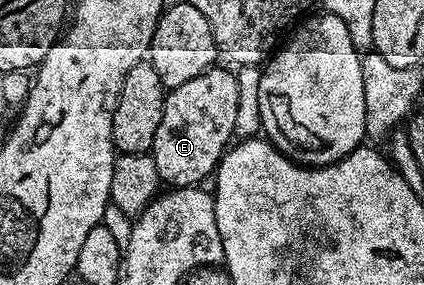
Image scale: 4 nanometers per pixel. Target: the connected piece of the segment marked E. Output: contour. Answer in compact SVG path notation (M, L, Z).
M211 68L200 76L192 76L188 84L180 84L180 88L169 91L162 103L162 119L160 128L156 128L156 136L152 147L156 172L167 187L197 187L205 183L206 177L217 171L223 154L226 153L235 137L233 125L236 119L236 108L239 103L239 89L233 73Z

